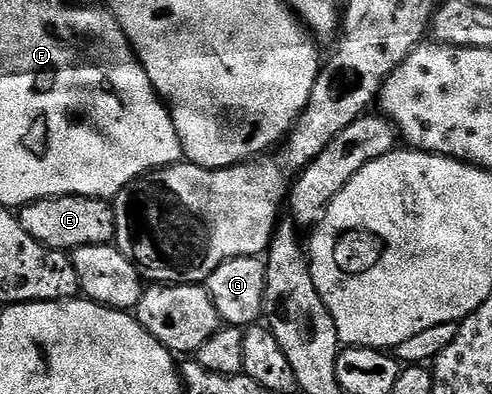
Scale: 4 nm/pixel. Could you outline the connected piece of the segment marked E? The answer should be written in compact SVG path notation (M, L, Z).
M61 195L27 203L17 212L17 216L20 225L24 225L24 233L28 233L28 237L36 237L40 245L57 251L72 253L84 245L105 247L114 243L116 217L113 206L104 199L93 199L83 195Z

